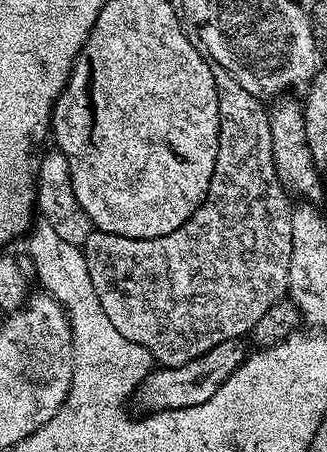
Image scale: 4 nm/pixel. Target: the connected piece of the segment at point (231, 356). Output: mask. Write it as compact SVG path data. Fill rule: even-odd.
M238 339L220 342L207 354L201 354L183 365L175 367L157 367L149 373L147 378L140 380L133 391L135 403L143 413L154 411L170 411L171 409L185 409L194 405L201 405L222 387L223 381L242 366L247 358L244 342Z

